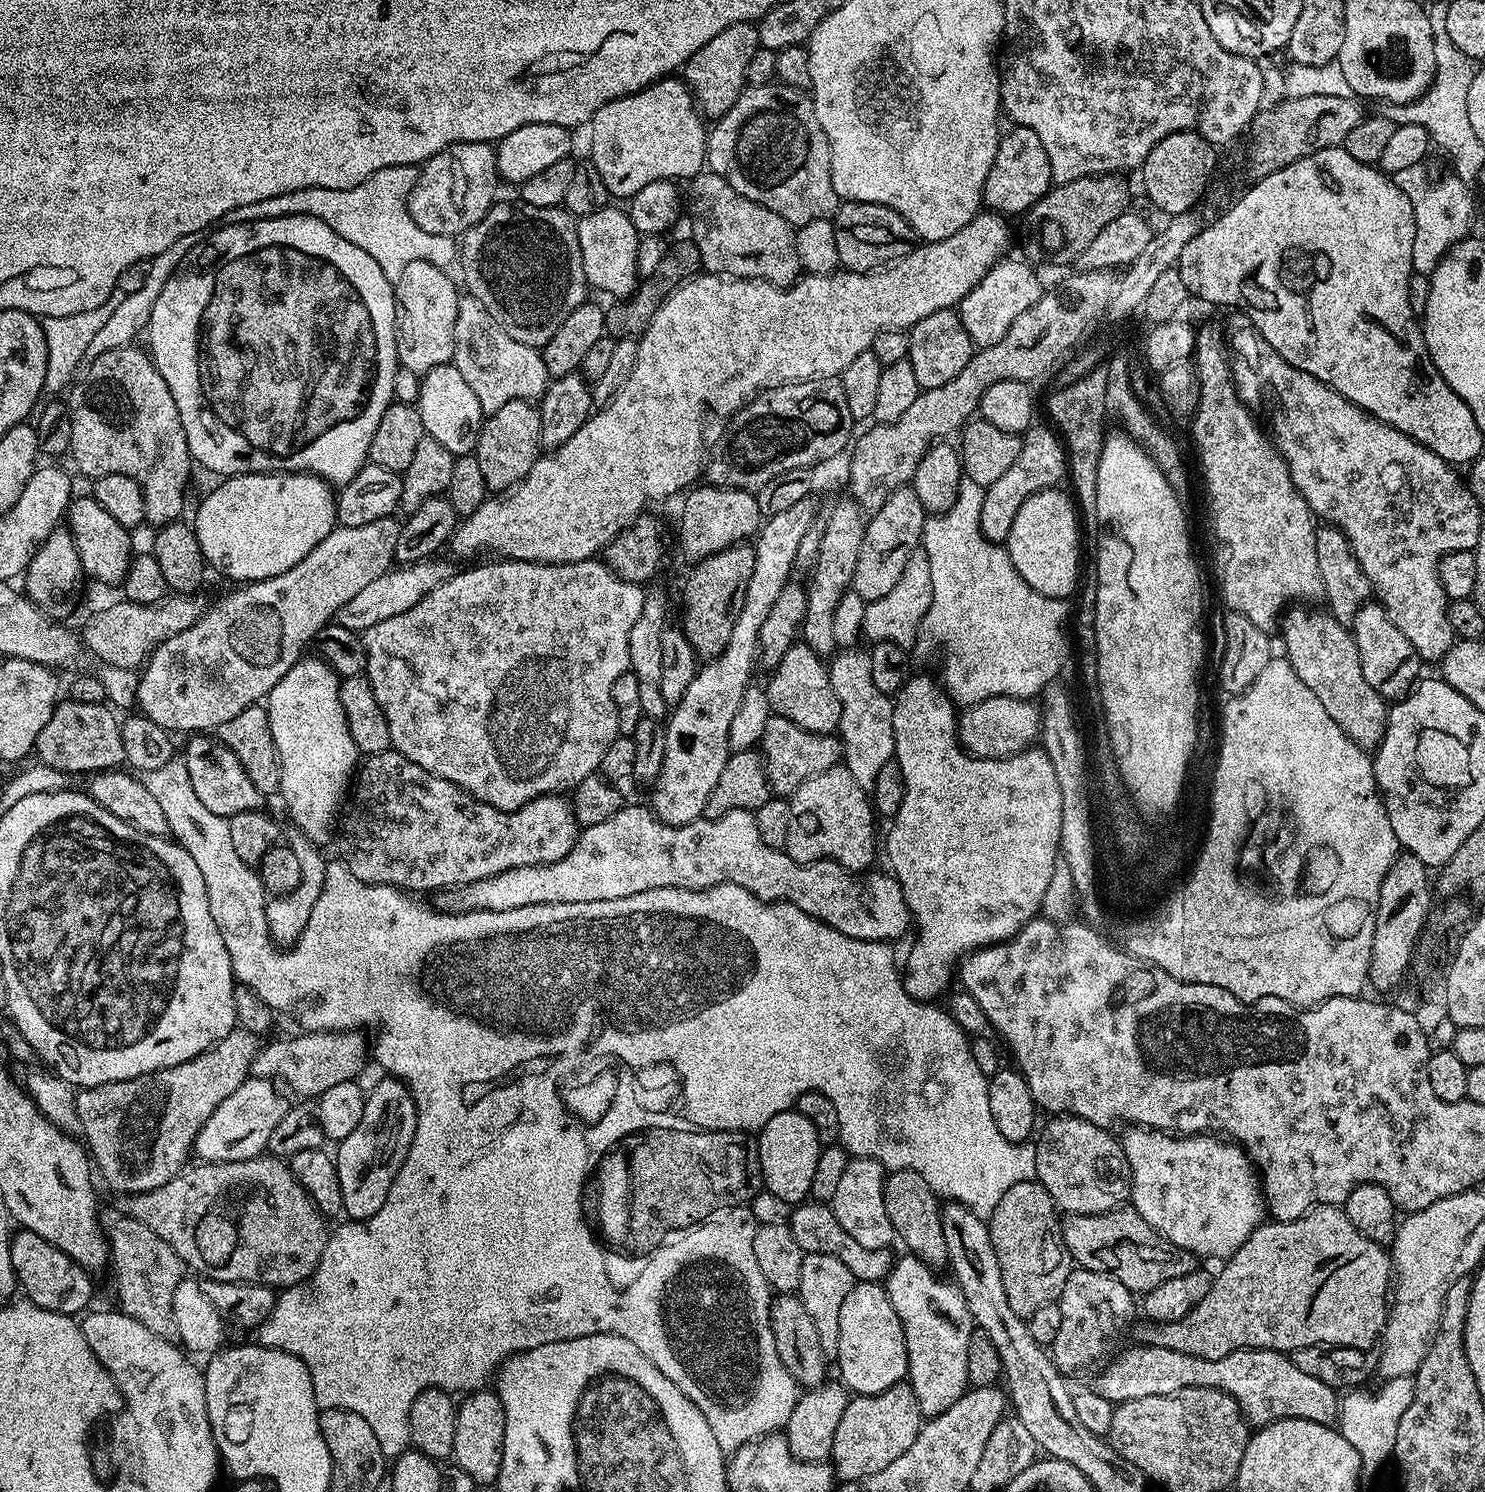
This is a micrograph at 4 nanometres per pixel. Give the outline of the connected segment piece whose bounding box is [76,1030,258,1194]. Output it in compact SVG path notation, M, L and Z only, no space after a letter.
M233 1030L213 1048L207 1048L202 1054L173 1068L163 1068L157 1072L142 1074L138 1078L79 1089L76 1092L76 1113L82 1133L84 1132L82 1140L99 1175L100 1172L104 1175L104 1180L113 1188L113 1193L152 1192L179 1176L189 1163L196 1136L210 1118L210 1114L214 1114L222 1100L234 1094L234 1090L238 1090L238 1086L242 1086L249 1079L252 1059L257 1051L257 1036L243 1030Z

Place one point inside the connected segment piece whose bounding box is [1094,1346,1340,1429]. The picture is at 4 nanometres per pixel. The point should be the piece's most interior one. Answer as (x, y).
(1268, 1387)

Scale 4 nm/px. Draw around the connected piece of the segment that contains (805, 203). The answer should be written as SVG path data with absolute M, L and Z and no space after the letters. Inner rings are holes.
M779 82L754 84L745 87L744 92L738 98L738 102L734 102L734 106L730 106L730 110L726 110L726 114L719 117L713 124L716 125L713 128L711 125L708 132L707 167L722 178L726 178L726 182L730 182L730 186L734 186L734 190L738 190L738 194L766 206L766 210L774 210L774 214L786 218L786 222L793 226L814 222L815 220L832 220L835 217L836 210L840 207L842 201L840 195L834 190L834 182L830 174L830 146L826 134L818 122L818 114L812 105L811 95L807 91L799 88L788 88L785 84Z

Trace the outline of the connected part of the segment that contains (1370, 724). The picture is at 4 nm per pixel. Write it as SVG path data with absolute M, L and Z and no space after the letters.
M1292 606L1283 613L1283 655L1290 662L1290 666L1294 666L1294 674L1298 674L1298 678L1302 678L1302 682L1306 682L1306 686L1310 686L1310 690L1314 690L1318 702L1322 702L1322 707L1326 709L1326 714L1330 714L1330 718L1334 718L1334 722L1338 722L1338 726L1345 734L1360 748L1374 750L1386 734L1389 705L1384 697L1374 690L1374 686L1370 686L1370 682L1366 682L1366 678L1362 678L1362 666L1358 662L1358 650L1351 631L1345 625L1338 623L1327 611L1311 612L1308 608L1311 607Z

